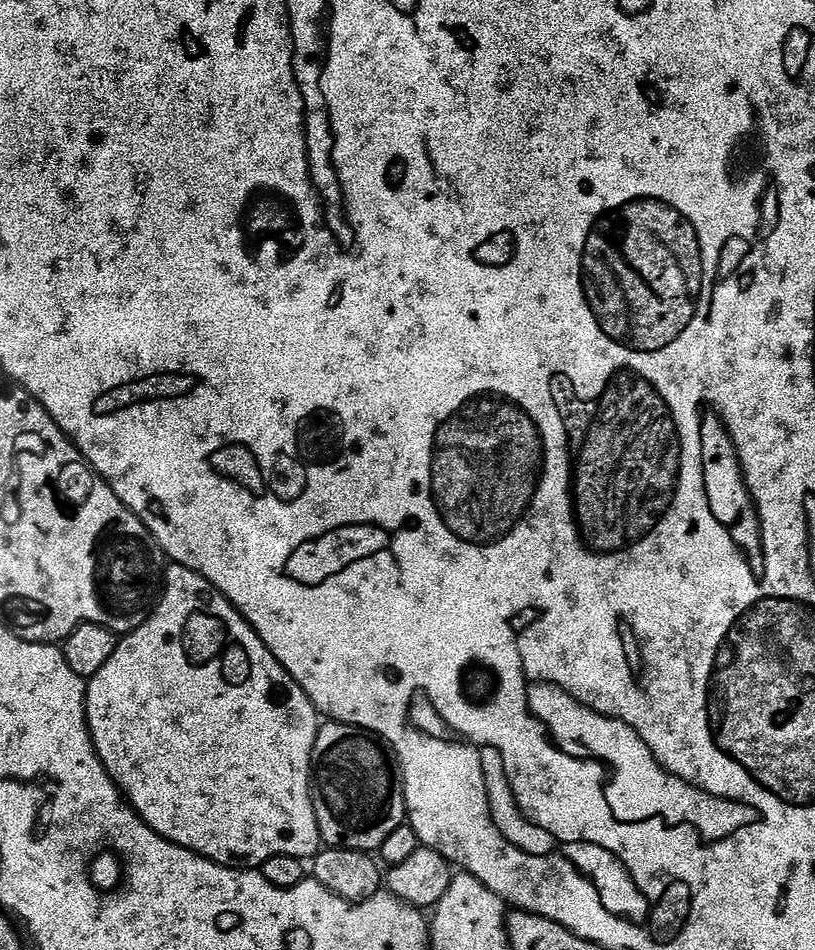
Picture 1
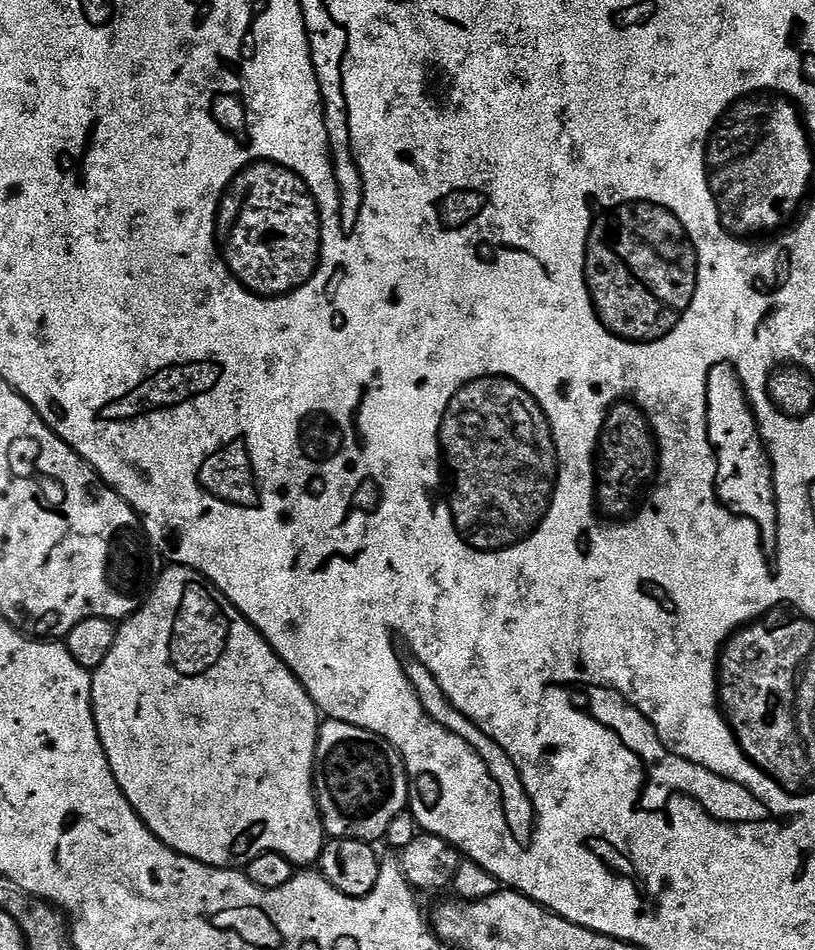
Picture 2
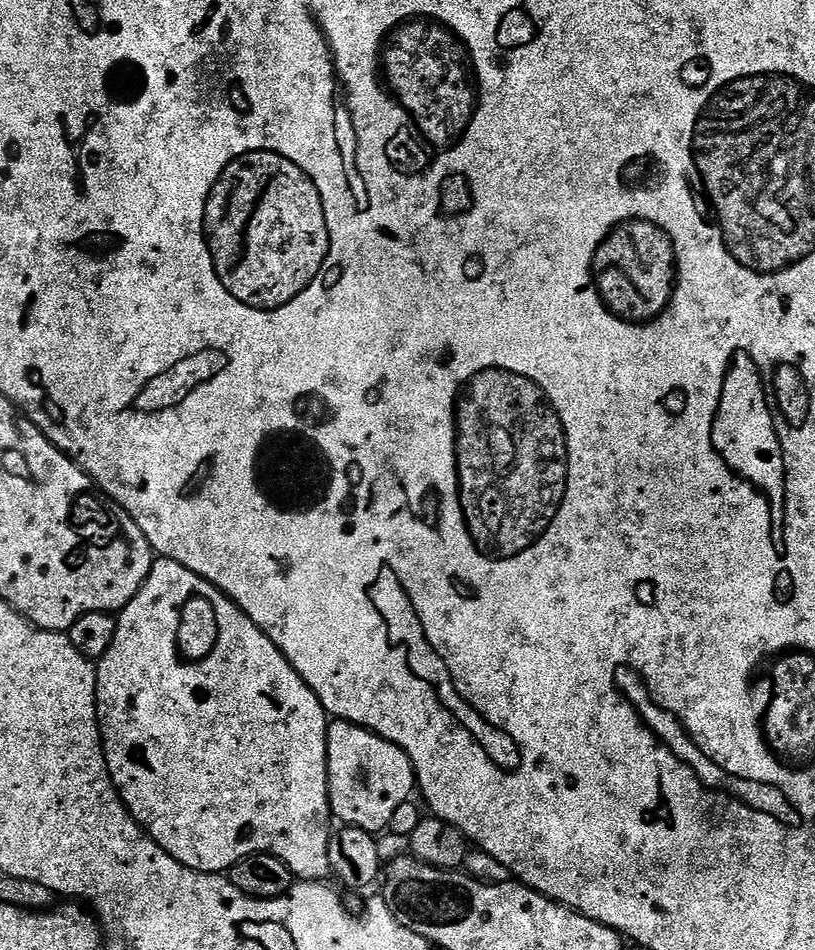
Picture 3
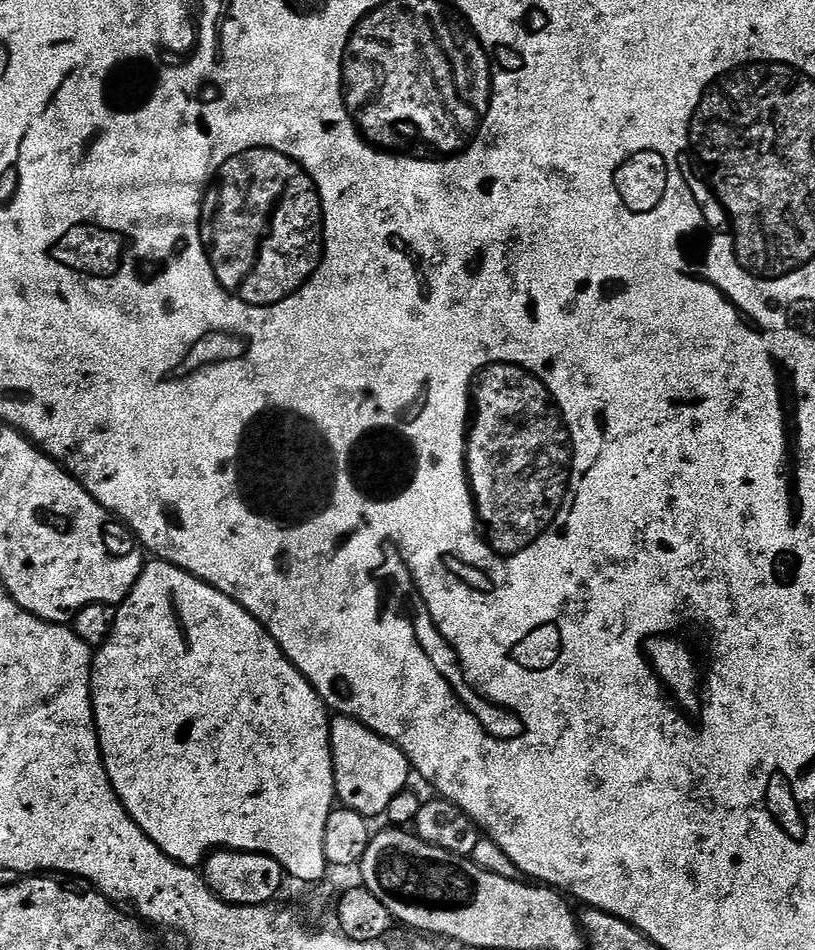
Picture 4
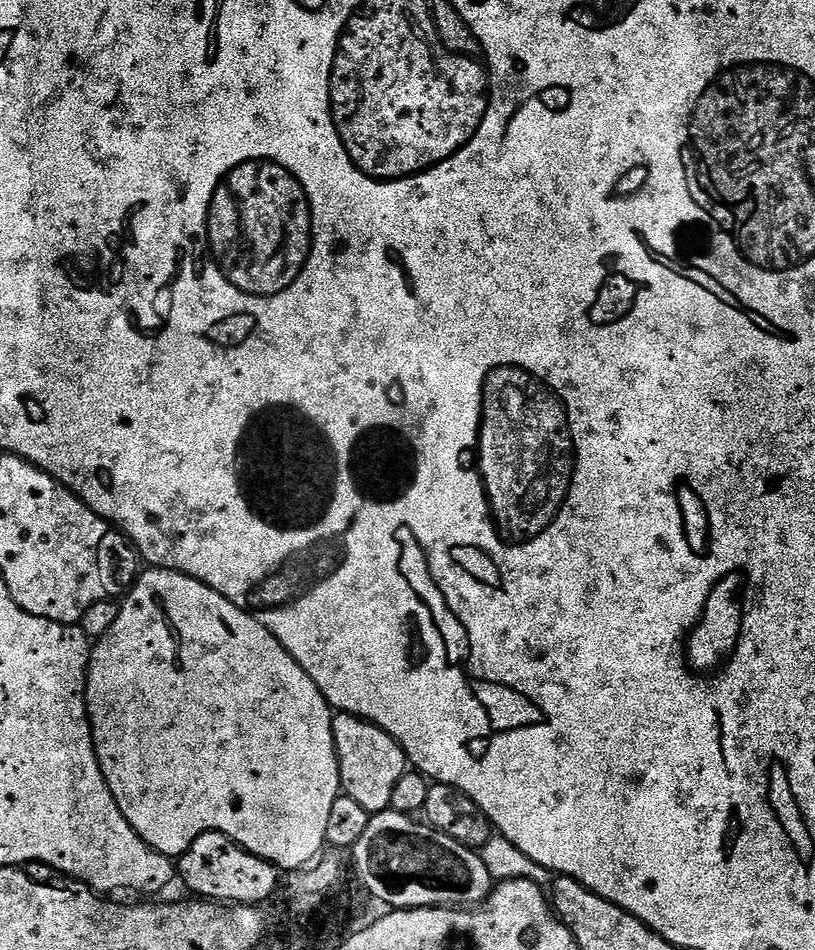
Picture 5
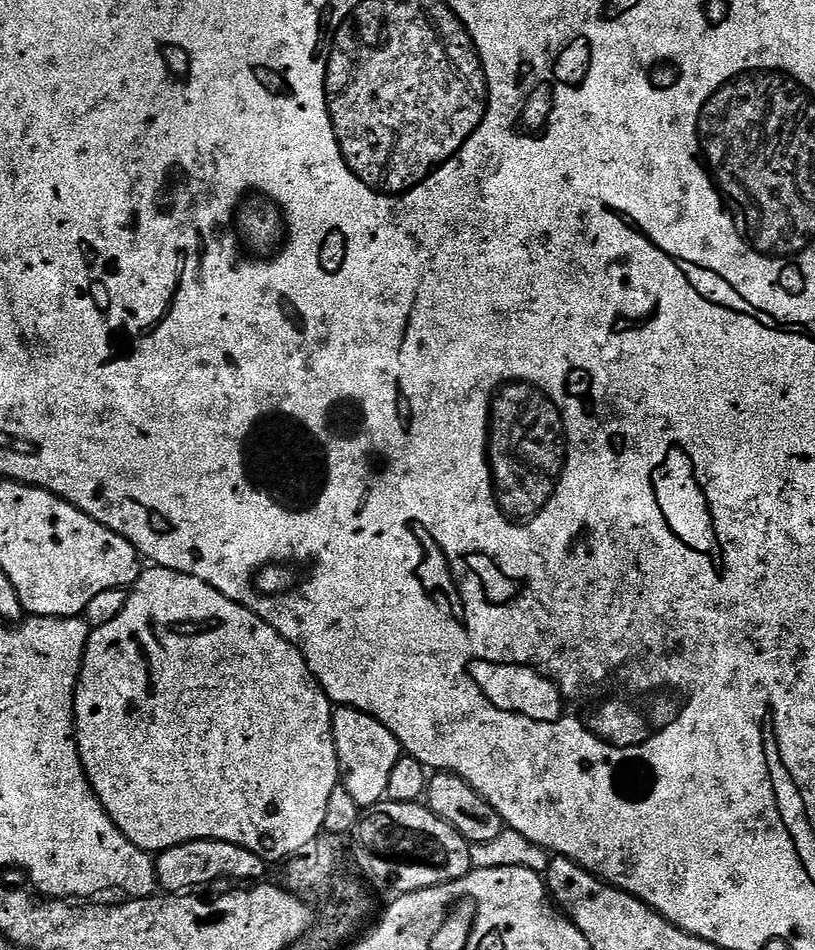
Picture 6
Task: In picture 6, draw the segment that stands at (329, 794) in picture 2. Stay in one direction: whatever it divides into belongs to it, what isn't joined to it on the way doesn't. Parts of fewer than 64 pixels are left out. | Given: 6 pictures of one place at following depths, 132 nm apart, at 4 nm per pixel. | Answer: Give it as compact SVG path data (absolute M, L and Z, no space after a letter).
M337 707L332 713L332 733L336 743L336 753L340 759L342 786L350 790L354 802L361 810L371 810L388 795L390 773L394 762L402 755L400 743L370 714L353 708Z

